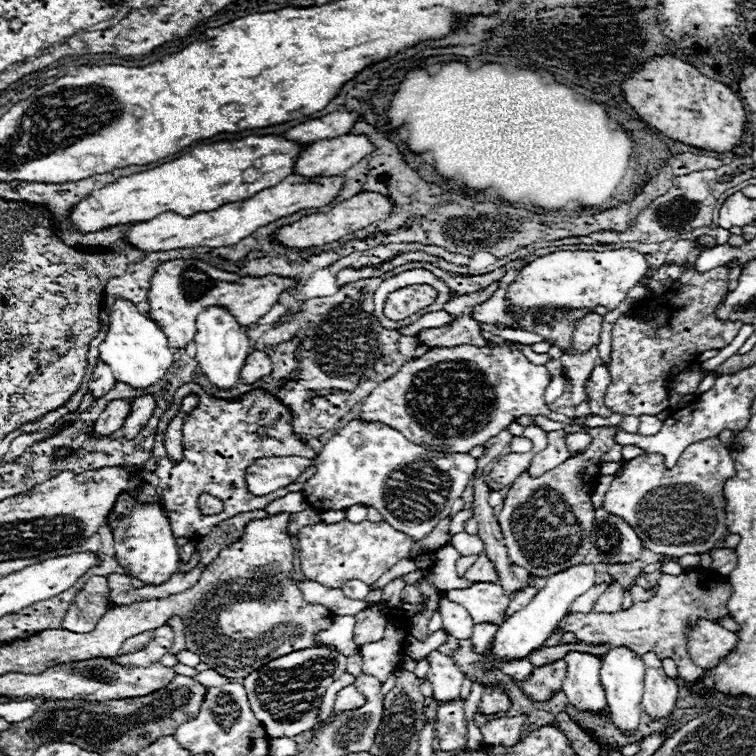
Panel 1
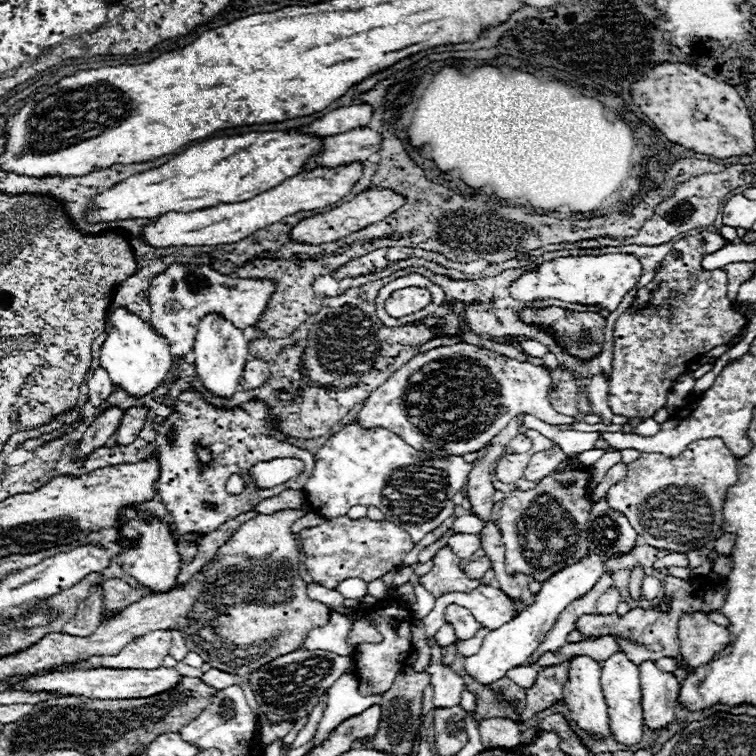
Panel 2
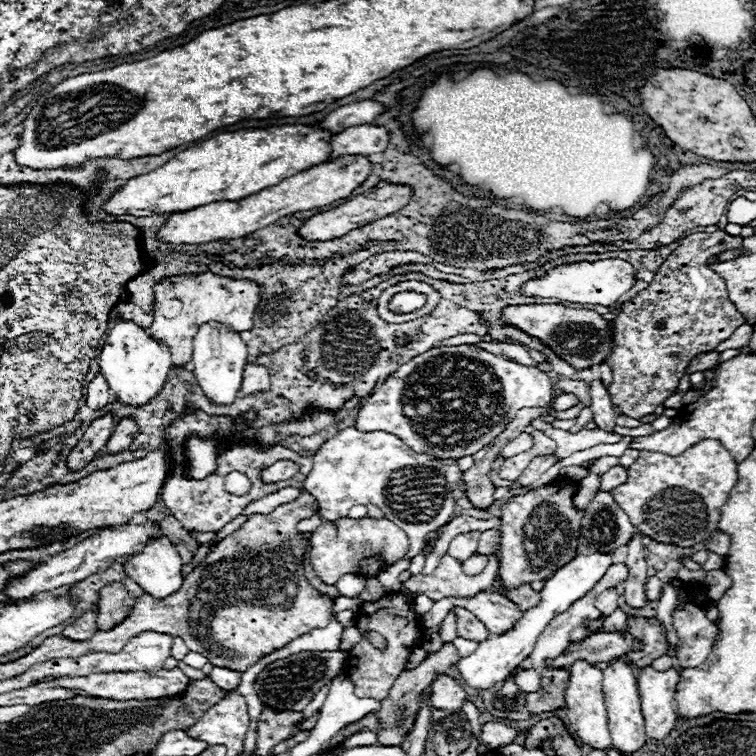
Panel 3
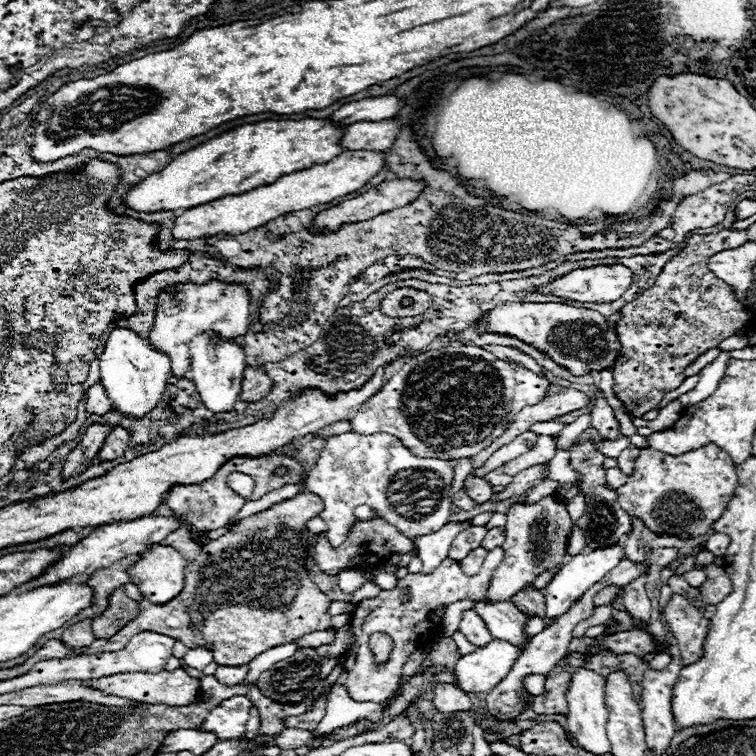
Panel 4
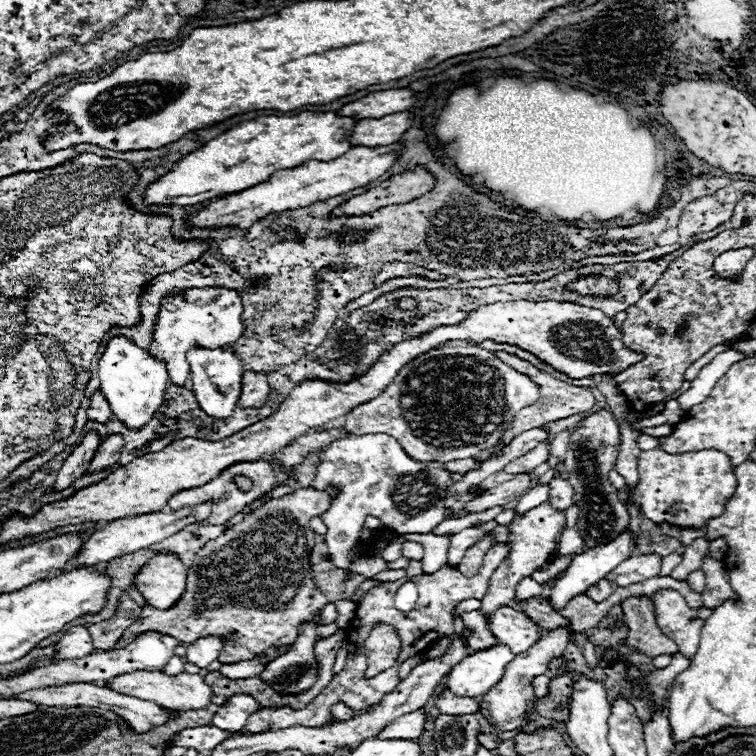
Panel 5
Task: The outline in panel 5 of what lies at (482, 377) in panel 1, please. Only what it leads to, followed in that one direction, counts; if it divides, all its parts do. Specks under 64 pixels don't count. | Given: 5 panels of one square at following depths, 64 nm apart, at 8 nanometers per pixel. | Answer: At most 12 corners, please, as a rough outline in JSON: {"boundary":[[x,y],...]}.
{"boundary":[[484,348],[416,356],[346,414],[444,464],[494,446],[538,386]]}

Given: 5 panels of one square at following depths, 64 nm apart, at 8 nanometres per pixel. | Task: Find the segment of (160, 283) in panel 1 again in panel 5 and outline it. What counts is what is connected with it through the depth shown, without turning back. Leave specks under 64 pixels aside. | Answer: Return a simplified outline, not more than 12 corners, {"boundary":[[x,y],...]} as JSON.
{"boundary":[[226,288],[164,298],[150,354],[184,386],[192,346],[242,336],[242,300]]}

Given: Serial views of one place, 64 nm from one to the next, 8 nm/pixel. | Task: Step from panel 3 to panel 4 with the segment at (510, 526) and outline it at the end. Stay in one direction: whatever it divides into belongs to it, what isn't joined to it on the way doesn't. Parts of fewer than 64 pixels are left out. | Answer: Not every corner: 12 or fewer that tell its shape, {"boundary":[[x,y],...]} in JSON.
{"boundary":[[554,496],[510,506],[488,602],[562,564],[572,520]]}

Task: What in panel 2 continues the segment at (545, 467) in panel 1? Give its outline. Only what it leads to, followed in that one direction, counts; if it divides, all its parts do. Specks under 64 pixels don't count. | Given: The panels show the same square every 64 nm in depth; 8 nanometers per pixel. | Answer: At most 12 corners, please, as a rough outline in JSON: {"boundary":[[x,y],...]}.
{"boundary":[[558,446],[534,454],[524,480],[542,480],[566,456]]}

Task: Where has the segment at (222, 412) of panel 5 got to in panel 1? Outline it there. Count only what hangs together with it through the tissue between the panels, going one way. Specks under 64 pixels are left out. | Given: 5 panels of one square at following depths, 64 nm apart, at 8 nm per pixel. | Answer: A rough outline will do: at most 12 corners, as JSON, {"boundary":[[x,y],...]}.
{"boundary":[[226,308],[196,318],[196,362],[230,390],[250,344]]}

